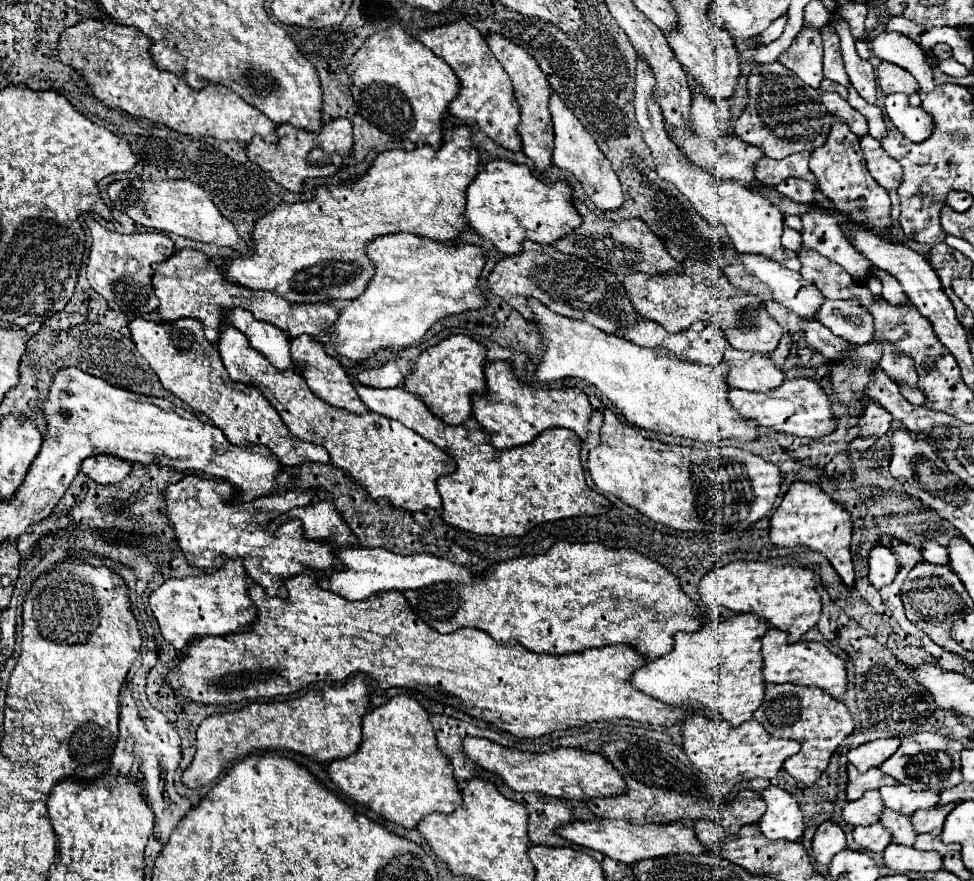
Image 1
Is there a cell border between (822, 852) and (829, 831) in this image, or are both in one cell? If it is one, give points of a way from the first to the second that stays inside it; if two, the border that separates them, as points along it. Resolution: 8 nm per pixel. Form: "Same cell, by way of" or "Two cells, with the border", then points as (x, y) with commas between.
Same cell, by way of (827, 841)

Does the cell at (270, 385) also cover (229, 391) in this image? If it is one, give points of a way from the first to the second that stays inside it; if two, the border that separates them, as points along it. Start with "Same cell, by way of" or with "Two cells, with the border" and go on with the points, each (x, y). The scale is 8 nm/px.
Two cells, with the border (217, 345), (230, 380), (259, 388), (264, 398), (276, 408), (292, 436)

